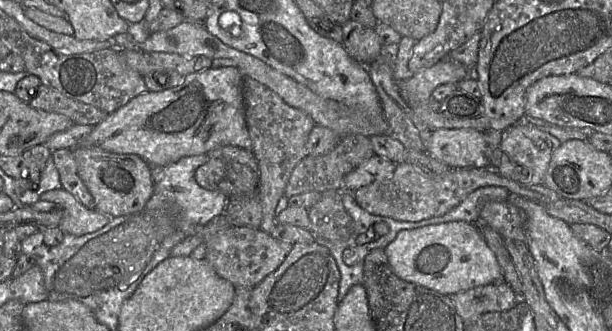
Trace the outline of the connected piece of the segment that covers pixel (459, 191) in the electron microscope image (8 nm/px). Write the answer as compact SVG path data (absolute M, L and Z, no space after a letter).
M407 162L396 164L391 176L353 191L353 197L362 209L372 215L386 216L398 221L416 222L445 215L476 189L490 186L504 188L511 195L525 197L540 205L564 198L543 184L524 185L517 183L499 175L493 169L458 168L449 169L436 176L429 176Z

